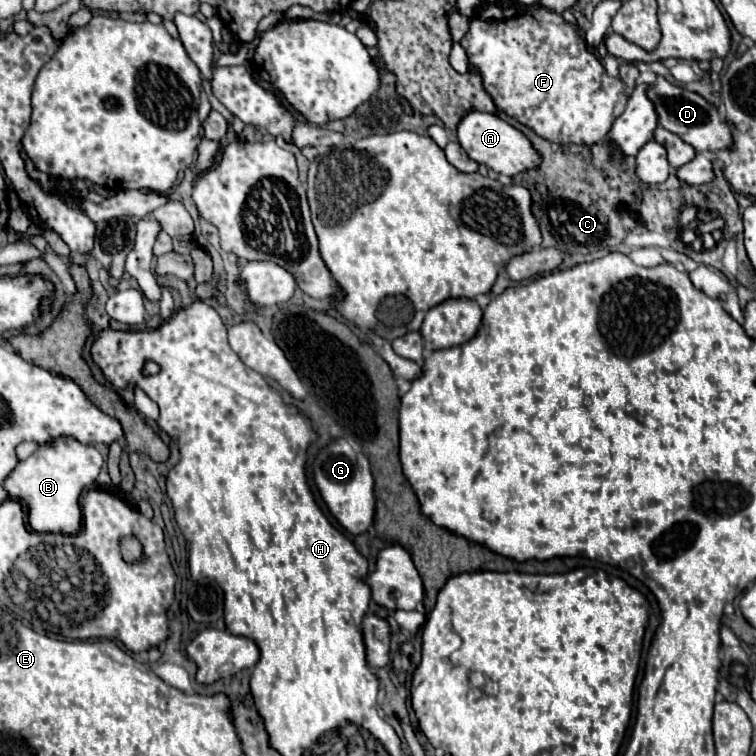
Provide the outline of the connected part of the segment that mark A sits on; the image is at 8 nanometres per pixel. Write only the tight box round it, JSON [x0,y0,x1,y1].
[456,110,540,176]

